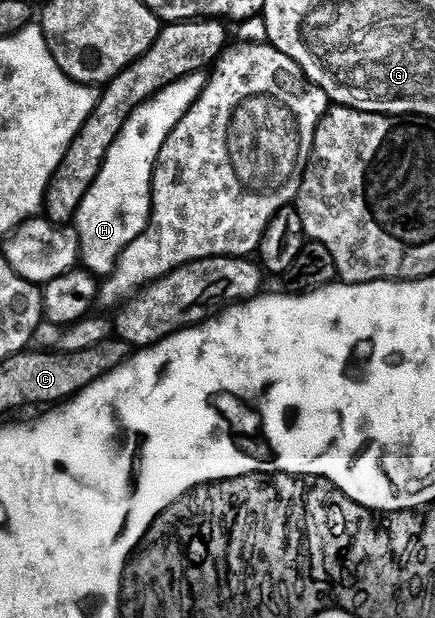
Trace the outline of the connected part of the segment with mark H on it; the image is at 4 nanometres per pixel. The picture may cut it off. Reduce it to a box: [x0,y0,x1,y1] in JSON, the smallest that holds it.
[73,71,204,276]

